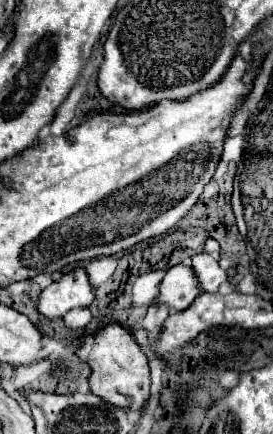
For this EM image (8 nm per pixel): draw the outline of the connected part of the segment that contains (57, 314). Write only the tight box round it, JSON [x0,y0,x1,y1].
[38,268,94,320]

